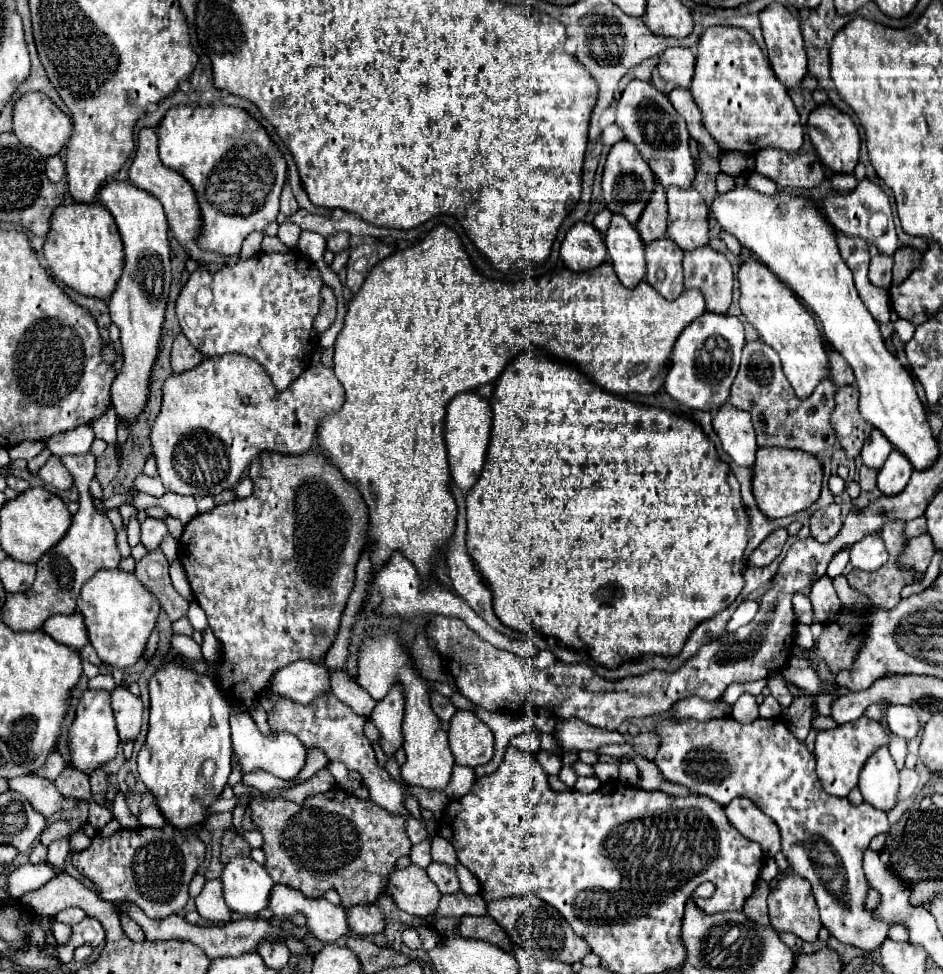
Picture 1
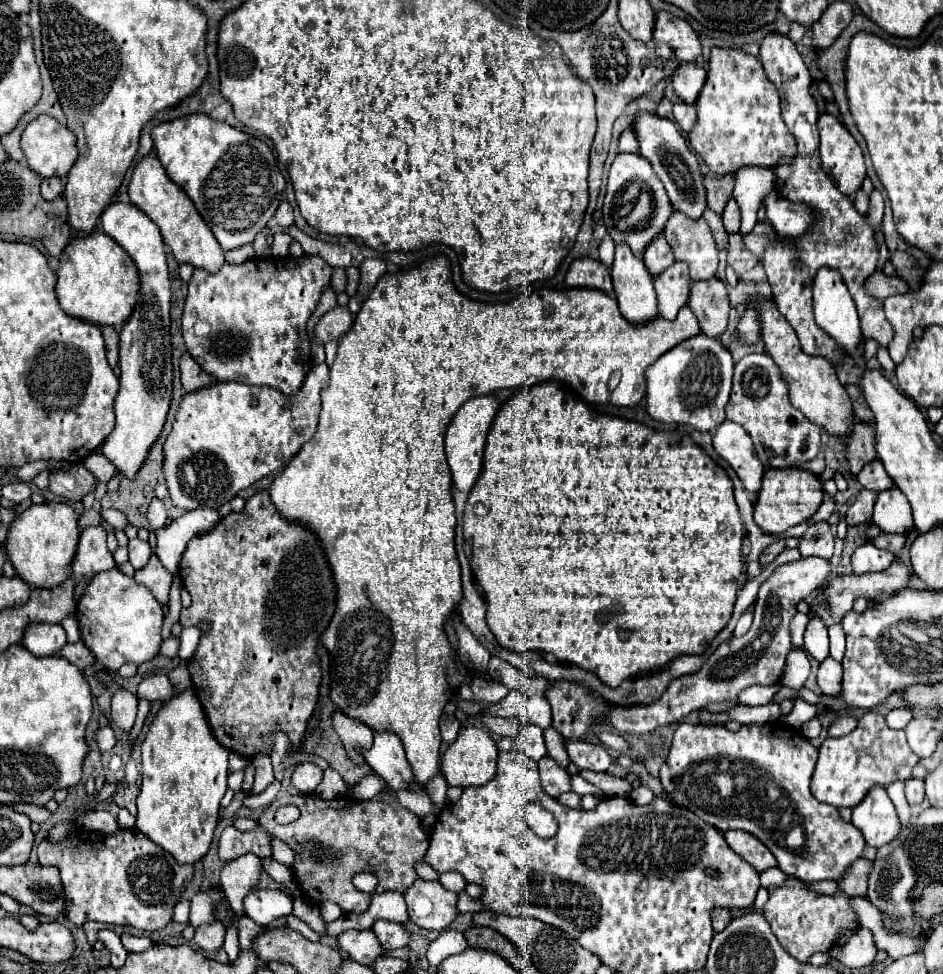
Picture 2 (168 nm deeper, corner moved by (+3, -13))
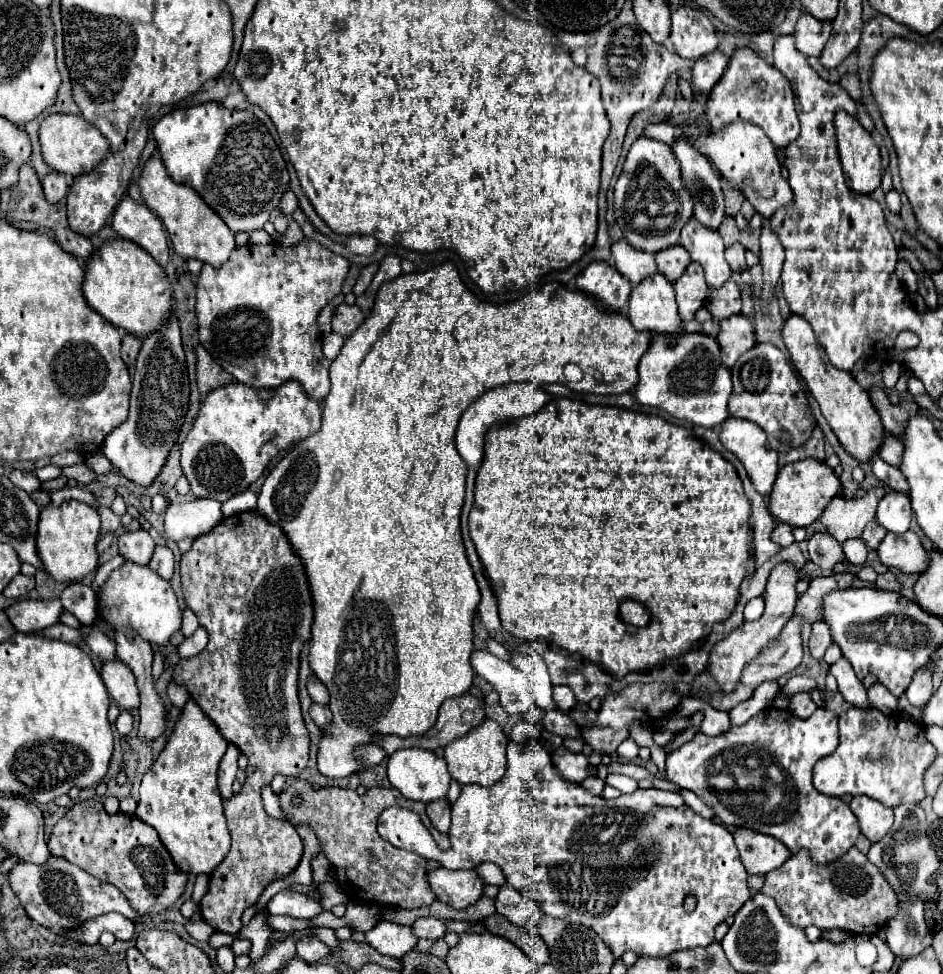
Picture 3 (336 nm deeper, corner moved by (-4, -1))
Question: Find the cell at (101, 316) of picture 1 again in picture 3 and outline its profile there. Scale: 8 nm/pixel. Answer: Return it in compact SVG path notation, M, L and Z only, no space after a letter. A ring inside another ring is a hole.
M124 333L124 337L122 337L122 359L128 367L134 365L138 351L140 351L140 339L134 337L132 333Z

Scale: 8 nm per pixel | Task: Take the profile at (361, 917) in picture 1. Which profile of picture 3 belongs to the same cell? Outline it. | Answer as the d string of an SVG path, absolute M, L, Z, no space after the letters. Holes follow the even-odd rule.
M420 917L410 927L412 927L412 933L418 939L430 939L430 941L434 941L434 939L440 939L440 937L446 935L444 923L440 919L436 919L436 917Z

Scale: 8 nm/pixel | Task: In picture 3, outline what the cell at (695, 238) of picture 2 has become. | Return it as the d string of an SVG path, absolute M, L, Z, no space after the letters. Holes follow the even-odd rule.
M694 217L682 227L680 245L690 253L692 261L704 267L704 275L710 287L720 287L730 279L730 267L724 259L724 241L716 229L700 225Z

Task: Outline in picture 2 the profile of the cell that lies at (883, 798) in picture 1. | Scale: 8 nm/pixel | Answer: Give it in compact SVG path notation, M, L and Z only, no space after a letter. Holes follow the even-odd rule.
M883 787L871 789L865 801L853 809L851 823L863 833L865 843L871 847L883 847L899 833L895 805Z

